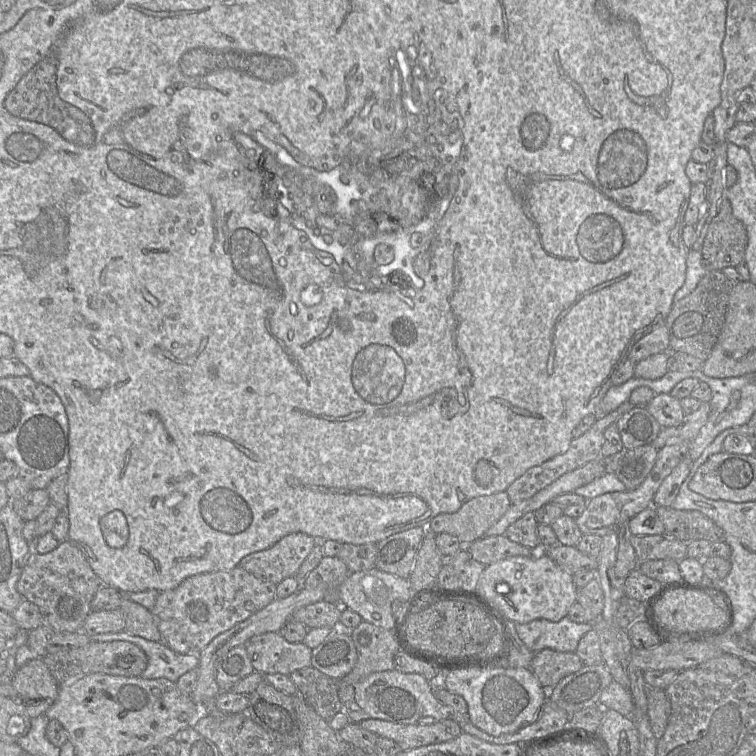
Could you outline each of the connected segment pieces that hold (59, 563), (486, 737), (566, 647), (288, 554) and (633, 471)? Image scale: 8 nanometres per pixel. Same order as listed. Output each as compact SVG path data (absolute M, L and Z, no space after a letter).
M65 540L46 554L31 553L17 582L17 591L38 607L44 624L57 632L77 633L82 632L91 601L102 585L84 554Z
M547 699L533 722L513 733L492 736L474 726L471 722L460 724L461 731L492 744L519 743L529 738L543 736L569 724L569 715L555 703Z
M567 616L558 622L536 619L515 625L519 638L533 653L545 648L560 652L575 652L582 636L591 629L593 623L575 623Z
M303 532L291 533L267 549L246 555L238 566L277 585L296 574L316 541Z
M650 443L632 449L623 448L616 455L604 458L606 472L615 473L626 490L634 490L654 467L658 452Z

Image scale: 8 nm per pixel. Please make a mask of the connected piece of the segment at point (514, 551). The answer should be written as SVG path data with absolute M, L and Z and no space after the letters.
M505 535L484 536L464 547L467 547L474 560L486 566L506 558L531 556L533 553L531 549L511 541Z

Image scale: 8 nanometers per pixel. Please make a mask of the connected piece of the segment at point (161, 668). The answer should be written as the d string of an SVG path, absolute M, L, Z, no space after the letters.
M123 631L96 634L90 638L91 641L98 642L124 640L139 646L148 660L147 667L141 675L144 679L166 678L176 683L184 673L196 668L199 662L196 655L180 654L162 642L146 640Z

